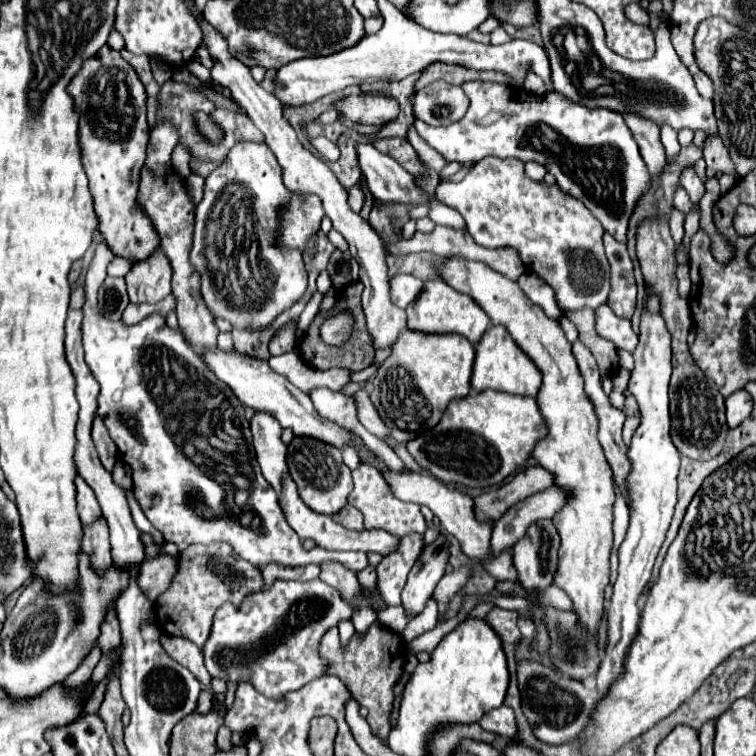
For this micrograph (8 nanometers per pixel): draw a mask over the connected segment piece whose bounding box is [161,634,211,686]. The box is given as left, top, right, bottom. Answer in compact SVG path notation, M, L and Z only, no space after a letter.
M163 634L163 636L161 636L161 644L163 644L163 648L167 650L167 654L169 654L173 660L177 660L177 662L183 664L185 668L189 668L189 670L193 672L193 676L195 676L203 686L209 686L211 676L209 676L209 672L205 670L201 650L199 650L193 642L185 640L185 638L181 638L181 636Z

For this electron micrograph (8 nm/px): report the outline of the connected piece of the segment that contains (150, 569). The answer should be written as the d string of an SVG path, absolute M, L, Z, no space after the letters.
M159 552L153 558L145 558L145 562L139 568L139 586L145 590L145 596L155 602L161 592L165 592L177 572L177 556Z

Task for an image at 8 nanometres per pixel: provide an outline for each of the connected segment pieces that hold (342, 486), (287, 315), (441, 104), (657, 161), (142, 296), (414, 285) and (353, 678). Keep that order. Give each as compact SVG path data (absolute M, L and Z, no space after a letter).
M293 438L293 442L289 444L287 466L293 482L297 484L301 500L313 512L331 516L347 504L347 496L353 490L353 480L351 480L351 470L345 466L341 452L337 448L313 438Z
M305 260L305 270L307 270L307 276L309 276L309 284L307 284L305 294L303 294L289 310L281 312L265 330L247 330L247 328L233 328L232 330L232 326L227 320L222 318L215 320L220 332L232 331L234 348L260 359L269 355L268 346L272 336L281 328L281 326L283 326L283 324L287 324L289 320L295 320L295 318L303 312L305 304L309 302L311 294L315 292L315 278L317 278L317 274L321 272L321 268L319 268L319 264L317 264L315 260Z
M445 80L431 82L423 90L415 92L415 118L423 120L431 126L439 126L439 120L435 116L435 110L445 110L445 120L457 122L461 116L465 116L469 108L469 98L465 96L461 86L447 84Z
M625 112L623 118L625 118L625 124L629 126L629 130L633 132L635 142L639 144L639 150L641 150L643 160L647 162L649 174L653 178L659 176L665 166L665 148L659 140L659 126L653 120L633 114L633 112Z
M159 250L143 262L135 262L125 276L133 304L157 304L171 294L171 264Z
M407 274L395 276L391 278L391 300L395 306L407 308L413 300L417 300L421 288L423 288L423 280L415 276L407 276Z
M375 622L363 640L359 640L359 636L353 636L347 648L341 648L339 630L331 628L323 636L319 644L319 652L323 658L331 662L329 674L335 674L337 678L341 678L343 684L349 688L351 696L369 710L367 722L371 730L387 744L387 736L391 732L389 710L393 704L393 684L403 674L403 664L405 664L403 640L399 640L399 634L389 628L381 628L379 622Z

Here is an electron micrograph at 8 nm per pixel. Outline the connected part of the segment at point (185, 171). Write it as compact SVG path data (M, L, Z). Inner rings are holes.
M177 146L173 150L173 170L181 170L181 176L187 178L191 174L189 170L189 162L191 162L191 152L187 146Z

